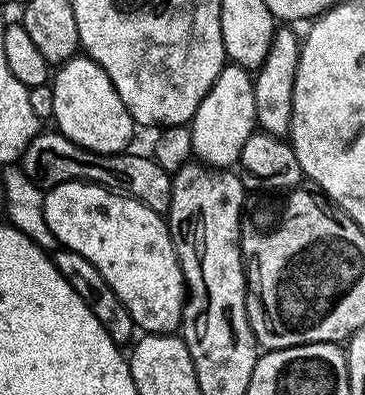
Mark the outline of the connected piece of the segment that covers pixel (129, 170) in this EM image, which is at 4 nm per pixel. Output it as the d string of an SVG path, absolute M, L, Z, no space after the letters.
M50 130L32 137L27 150L19 161L20 168L42 189L48 190L56 184L72 180L88 180L90 184L98 184L130 196L147 205L151 210L162 214L168 213L171 194L173 193L173 178L170 172L156 163L152 155L136 156L133 150L118 152L117 155L99 154L71 142L63 133Z

